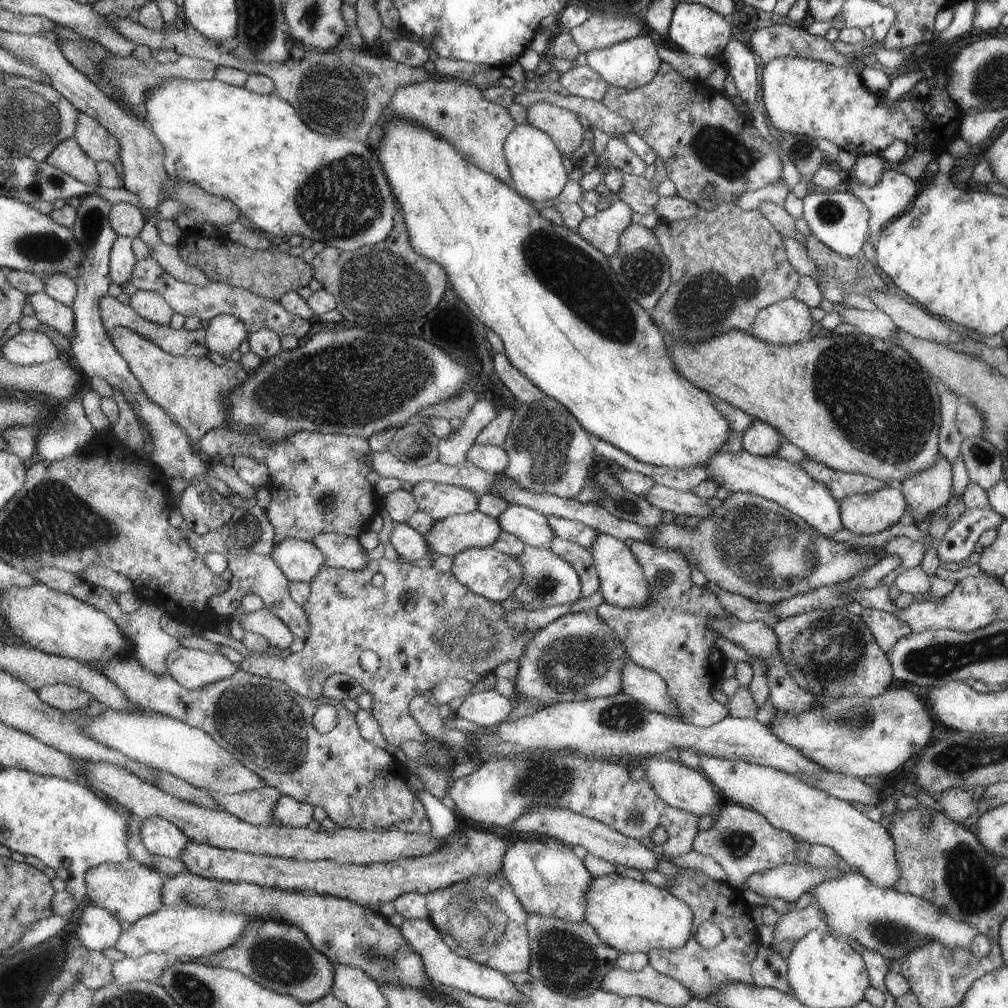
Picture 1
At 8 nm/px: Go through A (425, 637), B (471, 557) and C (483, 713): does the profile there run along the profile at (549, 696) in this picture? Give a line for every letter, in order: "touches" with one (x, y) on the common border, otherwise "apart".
A: touches (524, 645)
B: apart
C: touches (512, 705)

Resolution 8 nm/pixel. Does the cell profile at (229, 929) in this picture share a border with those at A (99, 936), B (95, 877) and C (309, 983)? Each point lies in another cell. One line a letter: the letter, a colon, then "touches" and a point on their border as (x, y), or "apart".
A: touches (118, 938)
B: touches (145, 915)
C: touches (237, 937)

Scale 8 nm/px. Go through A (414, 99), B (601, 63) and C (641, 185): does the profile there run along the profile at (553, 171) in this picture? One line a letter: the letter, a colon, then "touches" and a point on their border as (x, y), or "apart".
A: touches (508, 169)
B: apart
C: apart

